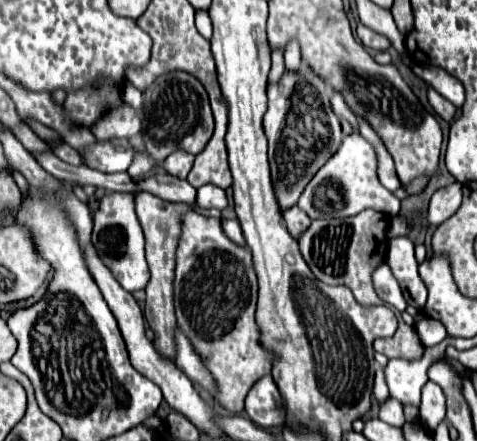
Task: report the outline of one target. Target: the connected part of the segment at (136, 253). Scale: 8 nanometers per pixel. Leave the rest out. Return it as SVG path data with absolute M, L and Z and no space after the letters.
M105 193L99 209L93 213L93 245L103 259L103 263L111 269L119 285L127 291L137 291L145 289L149 281L149 271L147 271L147 261L145 261L145 239L141 225L135 215L133 207L133 195L131 193Z

